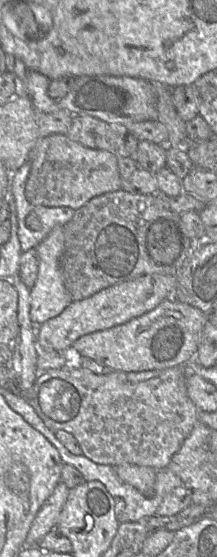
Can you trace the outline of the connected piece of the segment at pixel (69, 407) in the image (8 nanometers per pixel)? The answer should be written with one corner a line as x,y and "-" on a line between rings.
72,361
60,369
40,372
32,390
27,392
27,401
45,425
53,432
65,430
72,434
83,455
96,464
132,464
154,469
167,467
199,422
200,411
187,393
188,370
185,366
142,372
111,371
98,375

